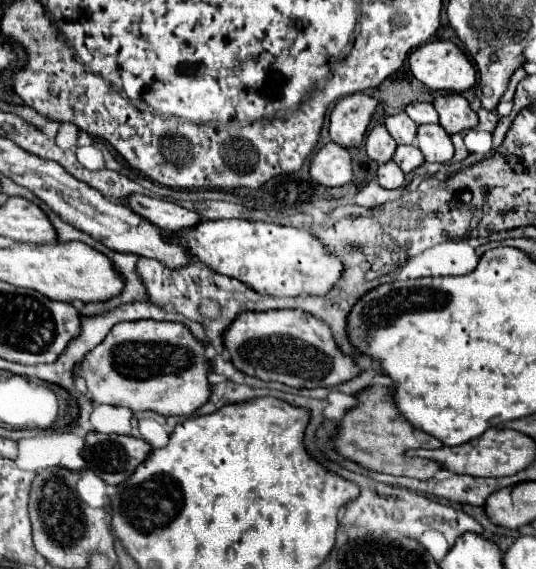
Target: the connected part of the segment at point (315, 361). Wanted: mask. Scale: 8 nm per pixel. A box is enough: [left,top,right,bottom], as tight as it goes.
[222,309,360,387]

